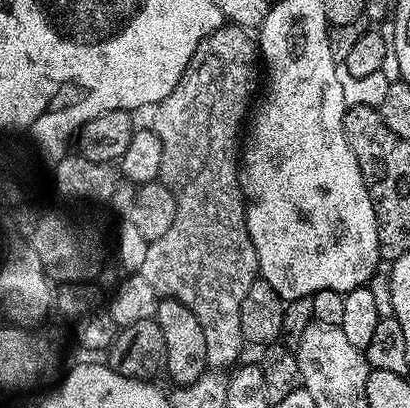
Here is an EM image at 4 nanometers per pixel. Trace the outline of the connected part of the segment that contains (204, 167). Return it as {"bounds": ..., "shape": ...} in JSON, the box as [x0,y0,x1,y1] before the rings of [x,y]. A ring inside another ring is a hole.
{"bounds":[140,24,260,372],"shape":[[[224,24],[198,45],[172,92],[152,110],[152,129],[160,136],[160,148],[164,151],[158,176],[176,196],[178,215],[172,228],[168,228],[160,240],[150,243],[140,273],[162,298],[180,300],[180,304],[196,312],[196,320],[200,320],[200,329],[208,343],[208,367],[218,372],[225,371],[225,366],[233,367],[243,357],[240,304],[244,304],[248,288],[260,277],[256,248],[246,223],[247,204],[239,178],[240,134],[238,138],[238,125],[252,106],[250,97],[254,94],[258,70],[260,74],[260,51],[255,35],[247,27]]]}

